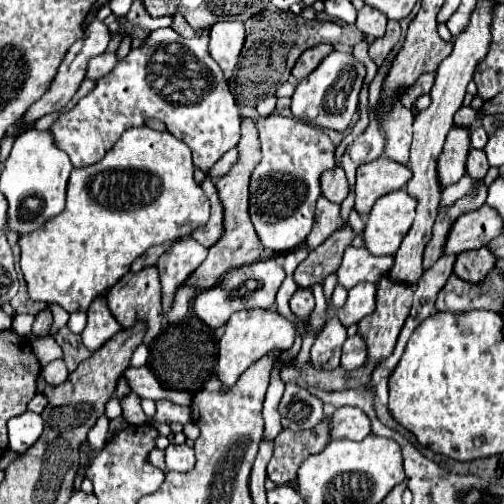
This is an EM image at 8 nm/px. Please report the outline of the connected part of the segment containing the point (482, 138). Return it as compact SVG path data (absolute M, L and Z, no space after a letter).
M476 125L476 129L470 131L470 143L472 143L472 147L482 149L486 145L486 141L488 141L488 135L484 133L484 129L480 125Z

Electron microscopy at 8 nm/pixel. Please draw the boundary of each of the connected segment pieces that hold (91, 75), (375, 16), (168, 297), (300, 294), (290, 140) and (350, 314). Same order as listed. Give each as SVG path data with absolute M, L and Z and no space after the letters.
M102 53L98 57L94 57L92 61L88 61L86 67L86 79L100 79L106 73L110 73L116 67L116 55L114 53Z
M364 5L360 11L358 11L358 19L356 19L356 27L366 35L366 37L372 37L372 39L378 39L386 33L386 23L388 23L388 17L384 17L384 13L380 13L378 9L372 9L370 5Z
M184 237L158 259L164 313L168 313L178 285L182 285L188 279L188 275L196 271L196 267L206 259L206 253L208 249L196 243L196 239Z
M298 289L290 299L290 309L298 319L306 319L314 309L314 297L310 289Z
M270 115L256 125L262 145L262 161L250 179L250 217L266 249L288 253L302 245L312 231L314 207L320 197L320 175L336 165L334 145L320 127L294 117Z
M362 281L360 285L354 285L348 291L348 299L344 307L338 309L338 319L346 327L350 327L352 323L358 323L362 317L372 313L374 297L376 297L376 285L372 285L370 281Z

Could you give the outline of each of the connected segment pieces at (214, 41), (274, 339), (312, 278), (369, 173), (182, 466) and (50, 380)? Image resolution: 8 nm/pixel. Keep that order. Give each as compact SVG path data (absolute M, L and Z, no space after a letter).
M224 21L212 25L210 31L210 55L224 71L226 79L232 77L232 71L238 63L240 49L244 45L244 25L236 21Z
M268 309L238 311L230 317L230 321L226 323L224 335L218 341L218 363L216 363L214 375L222 385L232 387L238 381L238 377L260 357L272 351L290 349L292 343L294 343L294 325L282 315L278 315L276 311L268 311Z
M344 225L342 229L338 229L338 233L332 233L322 245L318 245L316 251L310 251L310 255L298 265L296 283L300 287L312 287L316 281L324 281L340 267L342 253L354 237L356 233L350 225Z
M378 157L370 163L364 163L356 171L356 211L368 215L378 197L400 189L408 183L412 171L406 165L400 165L388 157Z
M170 445L166 449L166 469L168 471L190 471L194 469L194 449L184 445Z
M56 359L56 361L48 363L48 365L44 365L40 373L46 379L46 383L52 385L52 387L56 387L56 385L60 385L60 383L64 383L68 379L68 369L66 369L66 363L62 359Z

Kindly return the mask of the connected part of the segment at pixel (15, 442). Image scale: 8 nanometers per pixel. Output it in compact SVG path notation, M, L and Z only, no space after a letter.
M26 411L16 415L8 421L8 435L10 435L10 449L16 453L24 453L30 445L38 441L44 431L44 419L38 413Z

